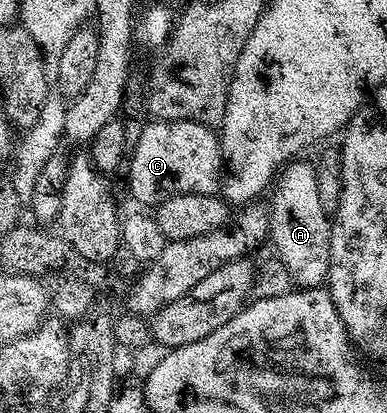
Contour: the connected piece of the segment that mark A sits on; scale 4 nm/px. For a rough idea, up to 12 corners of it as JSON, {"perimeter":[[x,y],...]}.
{"perimeter":[[293,159],[271,186],[270,245],[297,286],[330,271],[330,215],[316,166]]}

